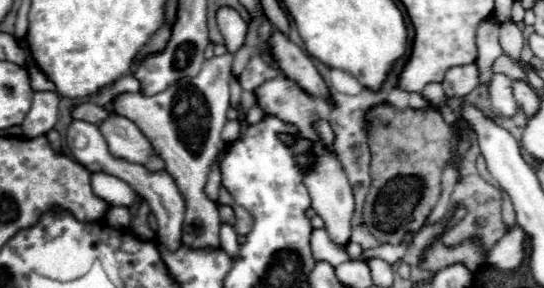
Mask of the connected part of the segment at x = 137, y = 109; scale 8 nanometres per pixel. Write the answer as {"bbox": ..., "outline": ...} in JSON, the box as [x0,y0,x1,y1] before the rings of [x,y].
{"bbox":[113,53,233,247],"outline":[[[233,53],[213,57],[205,61],[201,73],[193,81],[181,81],[173,89],[165,89],[157,97],[145,97],[141,93],[119,93],[113,97],[113,111],[131,119],[141,133],[153,145],[157,157],[165,161],[165,171],[175,179],[185,203],[183,243],[191,247],[219,247],[219,211],[213,201],[207,199],[203,187],[217,153],[225,147],[221,139],[223,125],[227,121],[229,107],[229,73],[233,65]]]}

